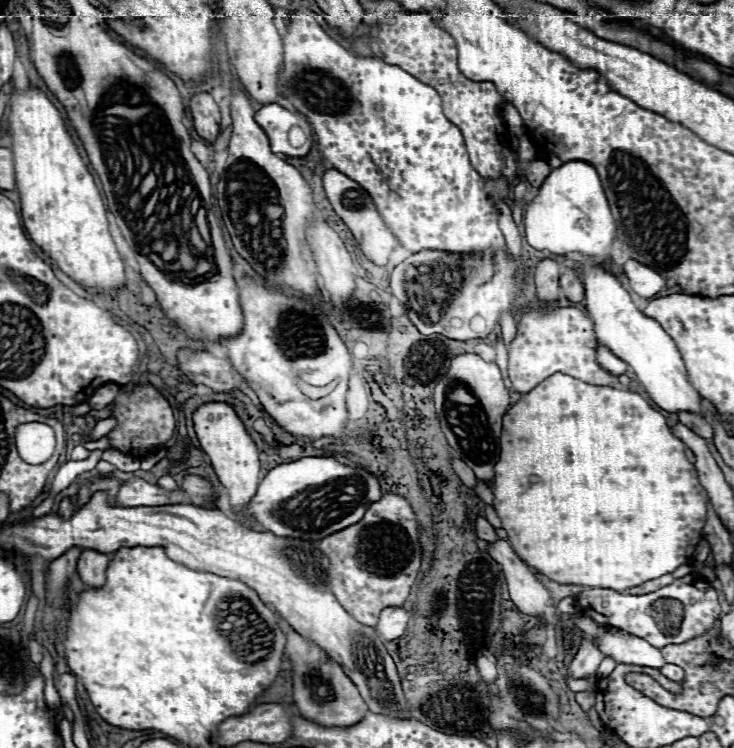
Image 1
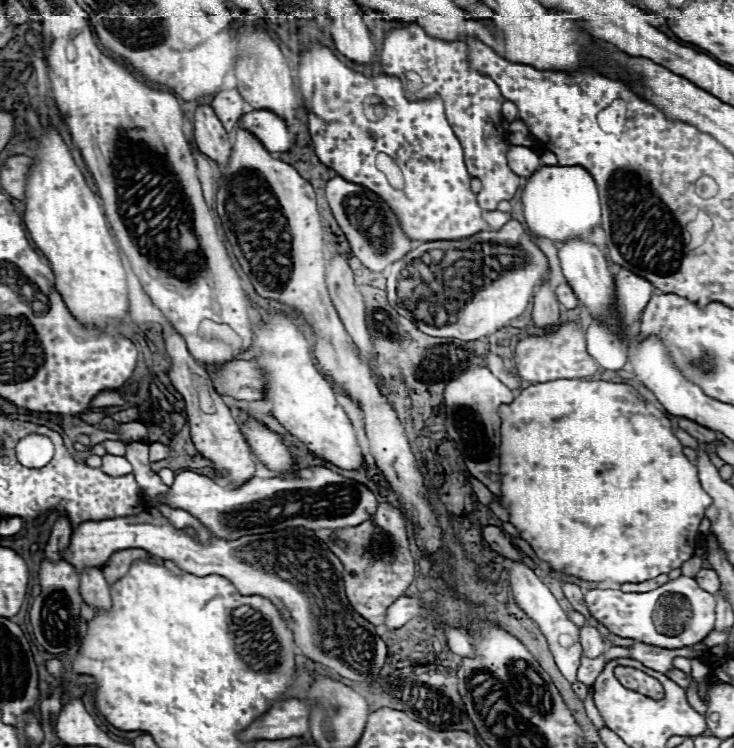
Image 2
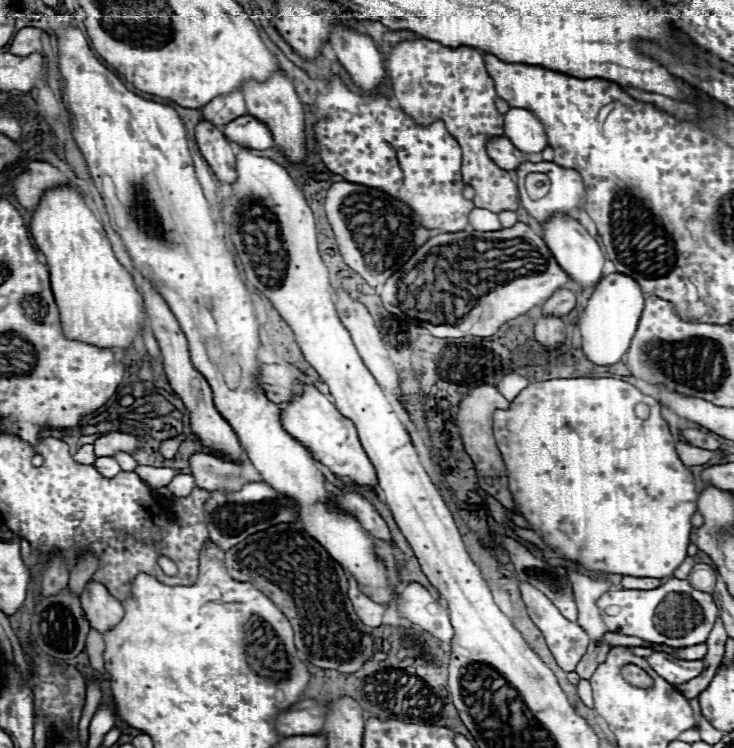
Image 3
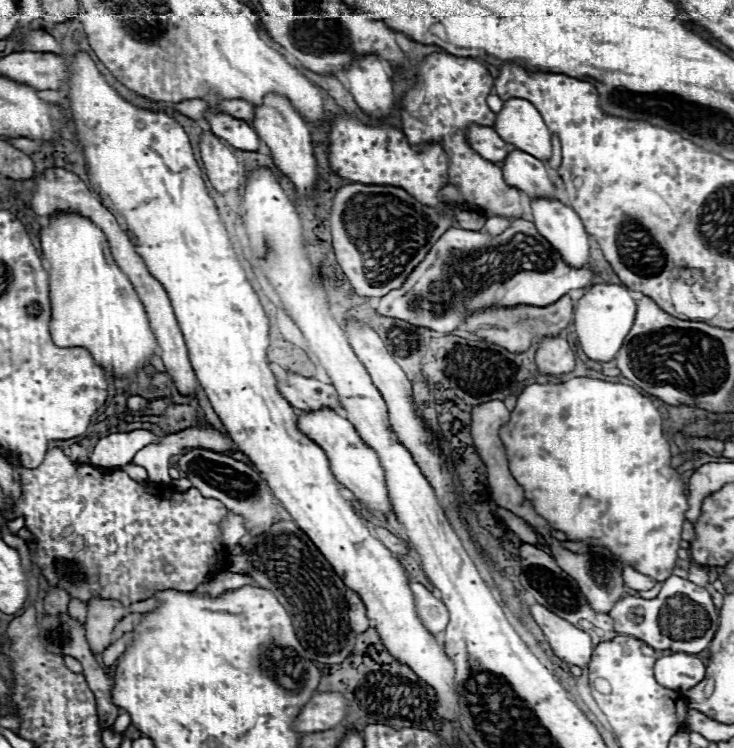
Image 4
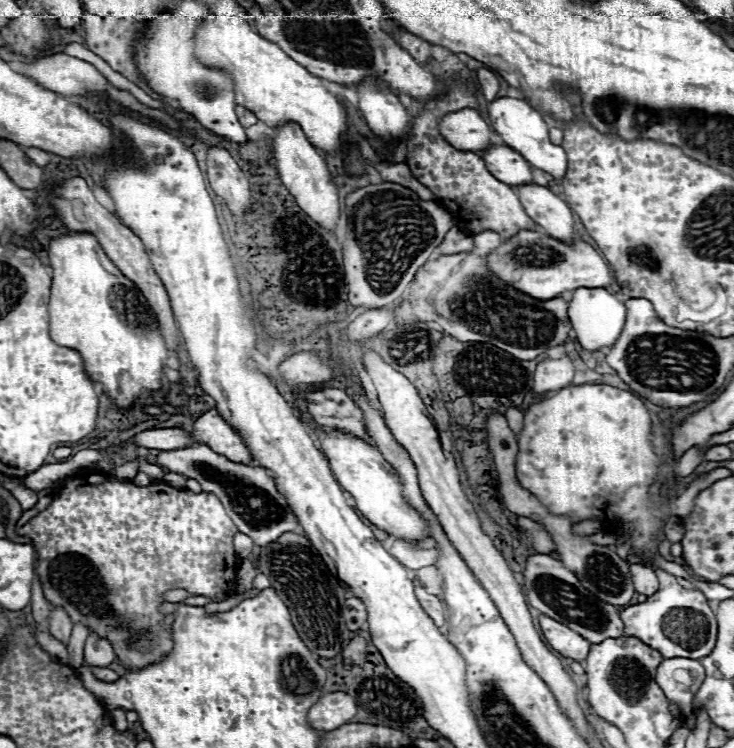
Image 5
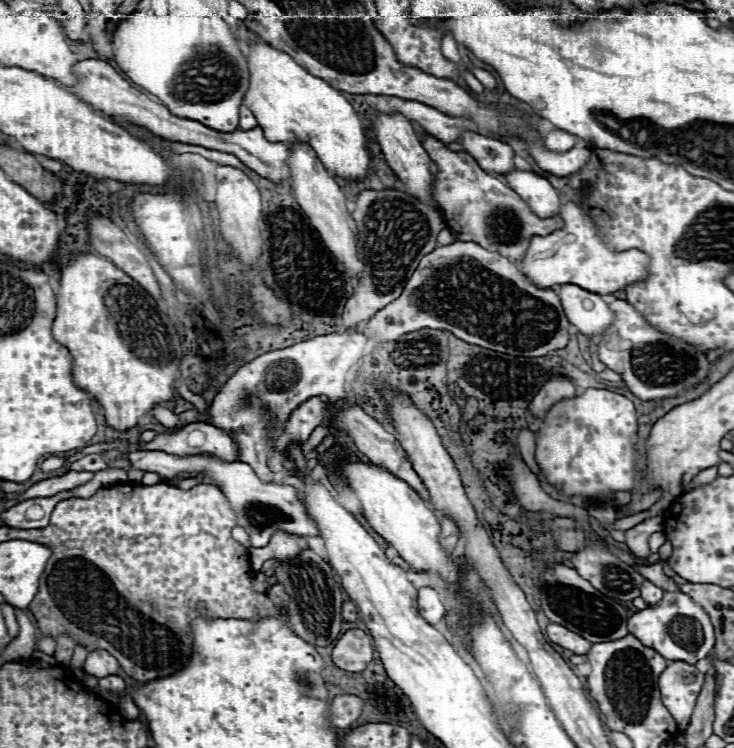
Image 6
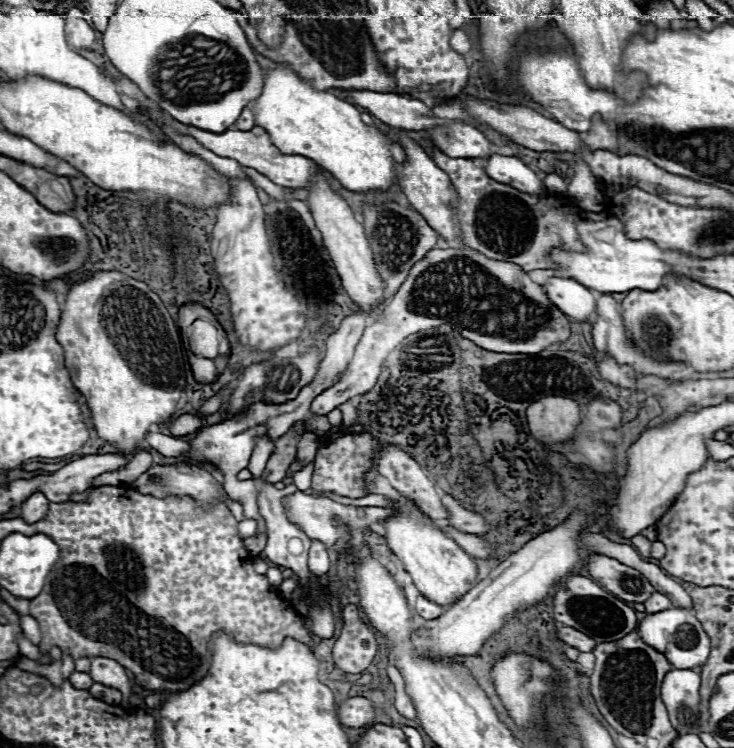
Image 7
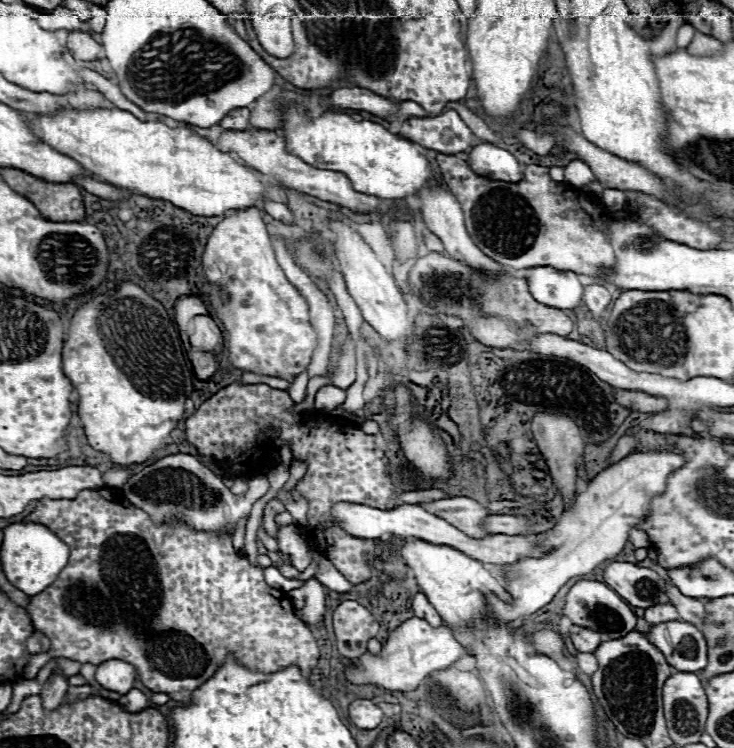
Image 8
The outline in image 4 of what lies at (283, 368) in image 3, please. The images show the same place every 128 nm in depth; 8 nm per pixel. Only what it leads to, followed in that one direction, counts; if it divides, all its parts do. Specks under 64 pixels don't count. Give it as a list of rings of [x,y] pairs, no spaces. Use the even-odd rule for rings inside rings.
[[[286,370],[286,378],[278,380],[280,394],[298,410],[320,410],[322,406],[338,408],[336,390],[330,384],[322,384],[314,378],[306,378]]]

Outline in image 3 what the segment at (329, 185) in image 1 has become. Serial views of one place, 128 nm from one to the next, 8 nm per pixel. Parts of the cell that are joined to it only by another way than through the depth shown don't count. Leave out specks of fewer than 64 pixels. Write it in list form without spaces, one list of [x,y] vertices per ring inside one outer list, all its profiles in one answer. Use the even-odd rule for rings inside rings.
[[[334,182],[326,194],[326,216],[330,220],[330,226],[334,230],[336,242],[338,242],[338,250],[344,256],[344,262],[358,272],[370,286],[382,286],[396,270],[402,268],[402,264],[416,252],[416,248],[420,248],[434,232],[422,228],[414,218],[412,218],[412,210],[402,204],[400,200],[392,198],[390,194],[370,188],[370,186],[362,186],[362,184],[352,184],[352,182]]]

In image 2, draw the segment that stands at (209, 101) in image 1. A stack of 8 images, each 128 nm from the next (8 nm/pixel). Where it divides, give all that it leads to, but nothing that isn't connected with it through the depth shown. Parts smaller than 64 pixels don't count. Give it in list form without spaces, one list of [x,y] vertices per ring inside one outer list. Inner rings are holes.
[[[200,104],[194,112],[194,136],[196,146],[208,158],[226,164],[232,144],[228,142],[228,134],[222,128],[222,122],[214,114],[210,104]]]

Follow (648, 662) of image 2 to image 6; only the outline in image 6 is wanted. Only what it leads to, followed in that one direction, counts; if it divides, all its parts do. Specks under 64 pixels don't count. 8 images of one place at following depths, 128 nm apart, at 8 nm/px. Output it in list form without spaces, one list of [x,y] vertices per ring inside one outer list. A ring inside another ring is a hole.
[[[670,662],[660,674],[662,702],[678,722],[680,730],[686,730],[690,714],[694,710],[698,692],[704,684],[704,674],[688,662]]]

